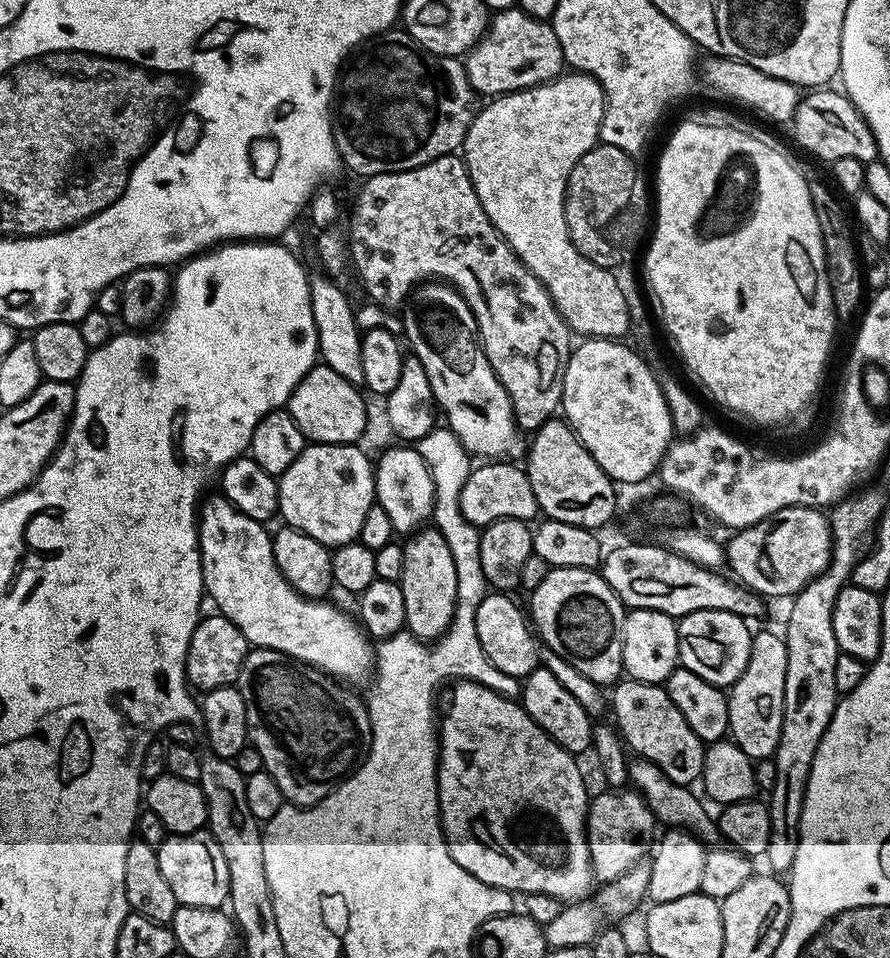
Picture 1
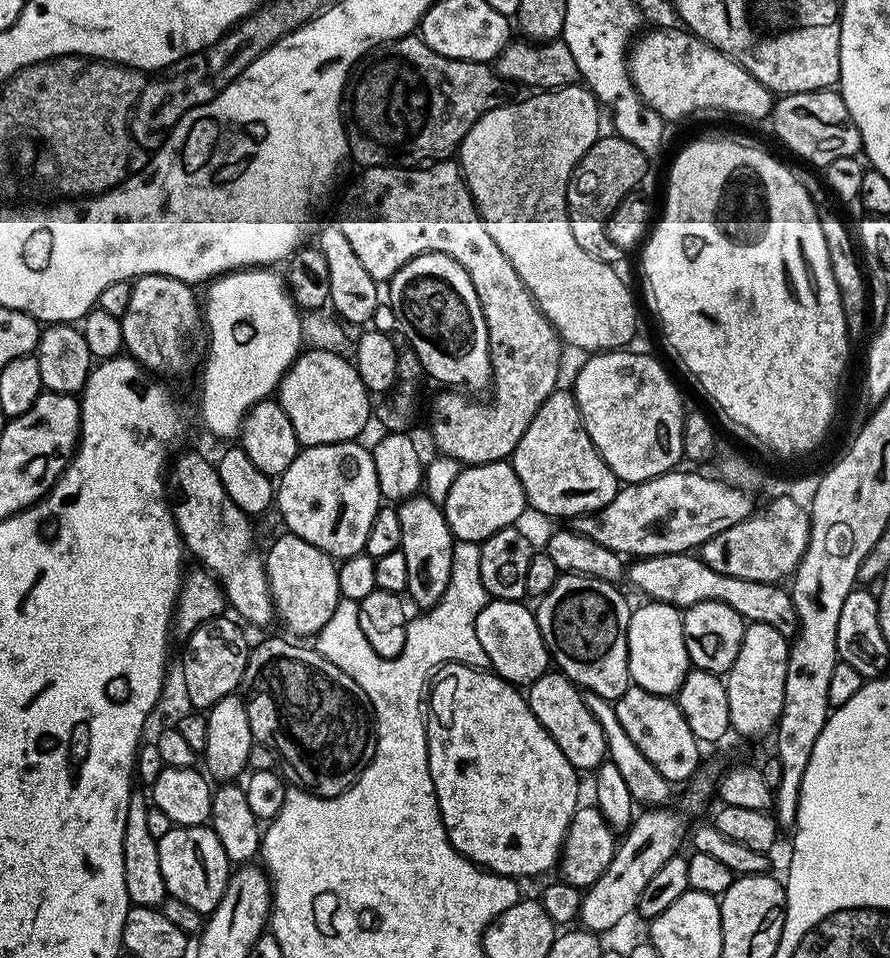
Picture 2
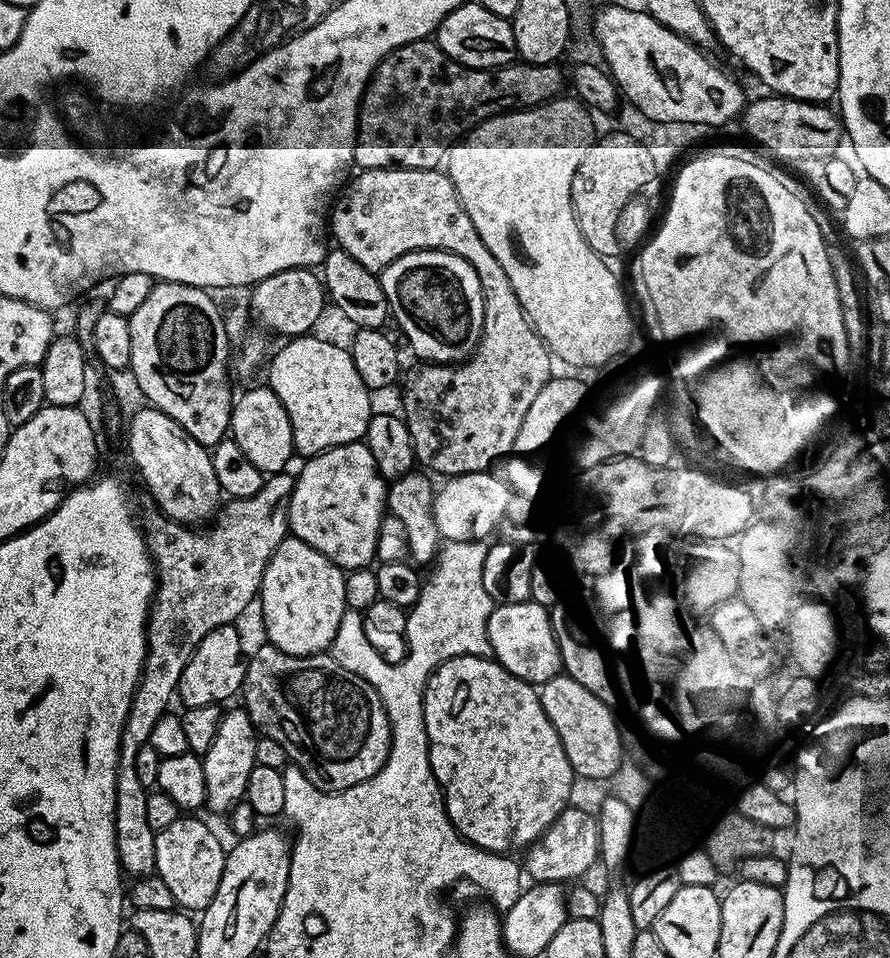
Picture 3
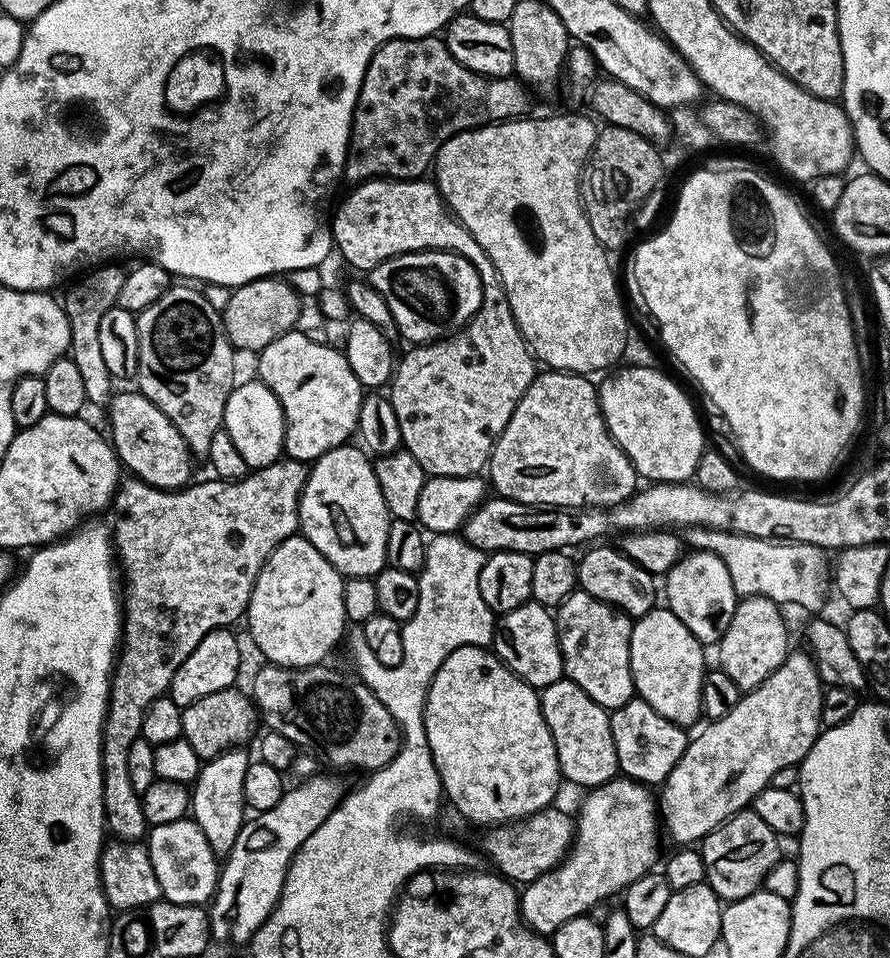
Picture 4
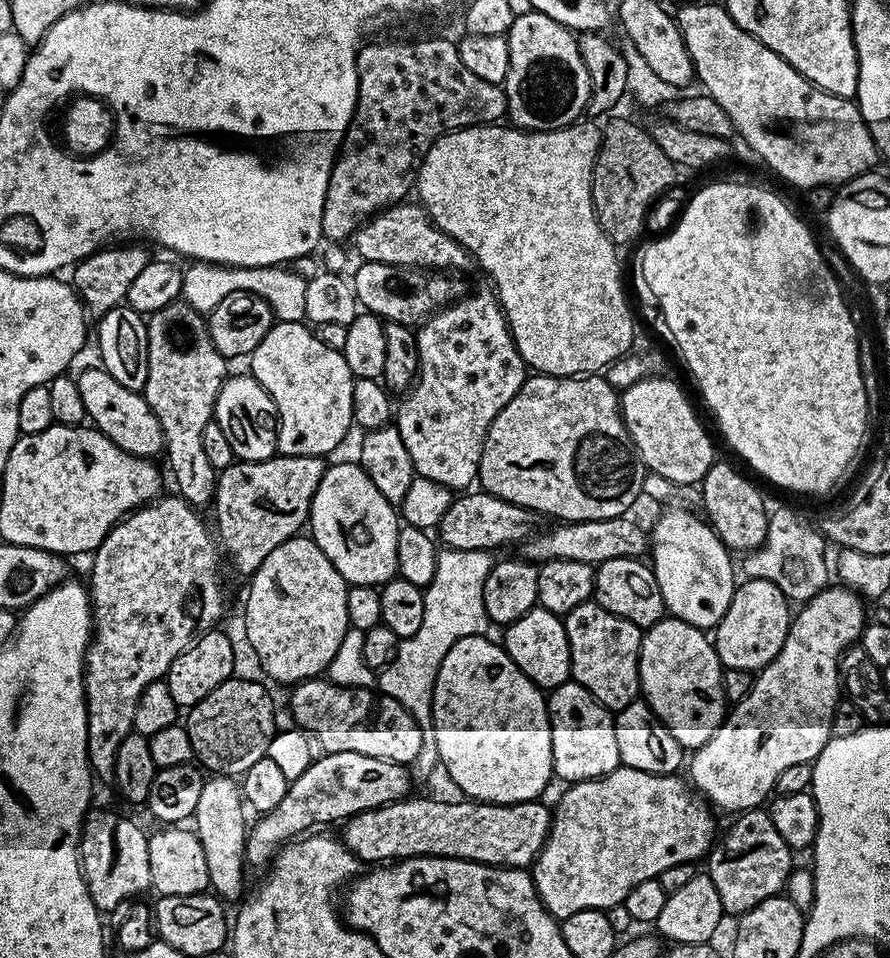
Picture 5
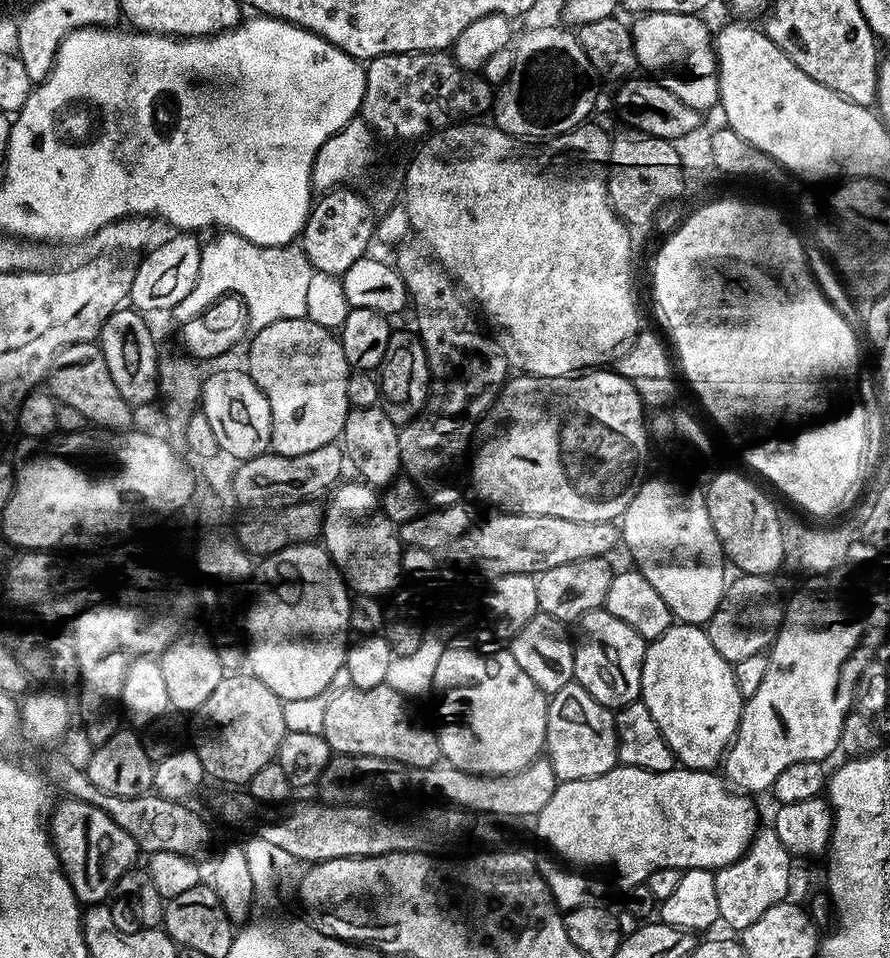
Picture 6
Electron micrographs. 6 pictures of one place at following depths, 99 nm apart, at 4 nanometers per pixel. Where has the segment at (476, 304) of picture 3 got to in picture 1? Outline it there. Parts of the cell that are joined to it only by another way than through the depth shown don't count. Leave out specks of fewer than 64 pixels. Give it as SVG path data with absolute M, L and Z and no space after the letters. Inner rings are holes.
M424 282L415 289L407 308L408 313L404 316L404 332L402 331L407 347L411 355L416 356L422 364L426 377L430 380L435 403L441 413L444 411L444 416L448 419L447 427L459 438L464 449L476 458L479 456L484 456L480 458L516 458L519 452L521 455L526 448L526 440L523 440L525 437L518 434L512 403L502 382L490 366L488 353L482 343L482 328L477 324L470 306L455 288L443 282Z

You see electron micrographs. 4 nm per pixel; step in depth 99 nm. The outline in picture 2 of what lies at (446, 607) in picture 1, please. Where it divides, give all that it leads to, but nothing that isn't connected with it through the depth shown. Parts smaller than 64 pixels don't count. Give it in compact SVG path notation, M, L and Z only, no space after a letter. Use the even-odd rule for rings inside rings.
M417 494L411 496L408 500L399 501L396 513L398 514L398 523L402 525L402 542L400 543L400 551L406 554L406 582L408 590L407 599L417 604L417 609L427 610L433 608L442 598L442 594L446 594L446 586L450 586L450 566L452 565L452 545L454 537L450 526L444 517L444 509L439 503L436 504L432 500L433 497L428 494Z

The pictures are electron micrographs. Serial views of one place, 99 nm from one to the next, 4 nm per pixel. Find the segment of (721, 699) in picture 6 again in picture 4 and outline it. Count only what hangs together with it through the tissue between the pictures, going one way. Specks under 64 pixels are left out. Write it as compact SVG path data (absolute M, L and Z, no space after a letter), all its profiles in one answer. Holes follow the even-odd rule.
M666 606L651 608L632 625L630 670L635 695L645 700L662 718L681 726L701 719L704 706L705 645Z

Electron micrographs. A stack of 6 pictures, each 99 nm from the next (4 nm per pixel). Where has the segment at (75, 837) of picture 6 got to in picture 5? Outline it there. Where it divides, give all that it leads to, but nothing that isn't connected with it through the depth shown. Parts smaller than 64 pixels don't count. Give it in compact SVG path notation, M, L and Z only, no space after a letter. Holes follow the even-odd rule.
M89 811L80 829L80 869L84 871L84 881L94 898L94 906L102 914L111 914L123 900L130 900L152 888L150 878L150 850L147 831L143 832L132 820L119 816L116 812Z

